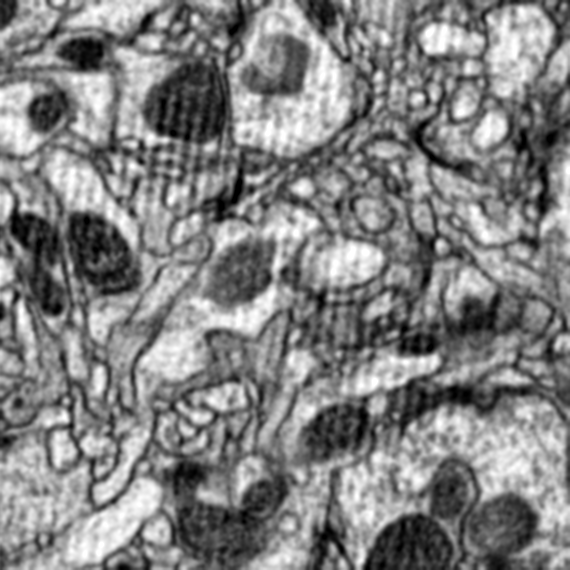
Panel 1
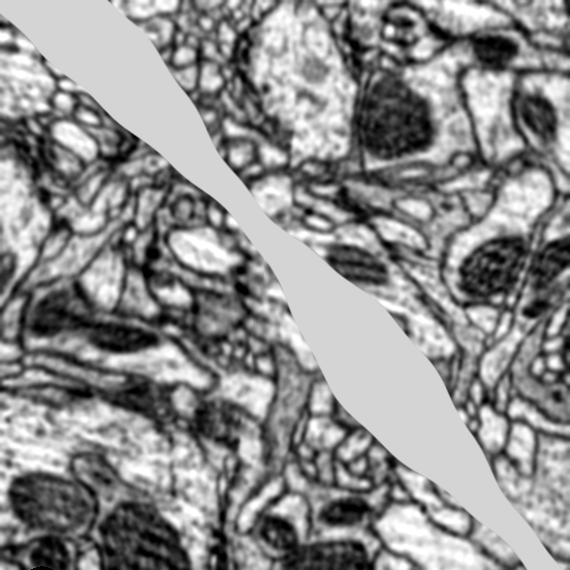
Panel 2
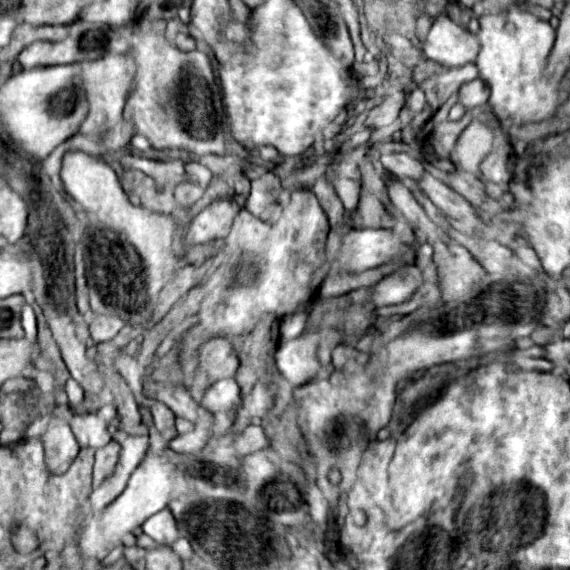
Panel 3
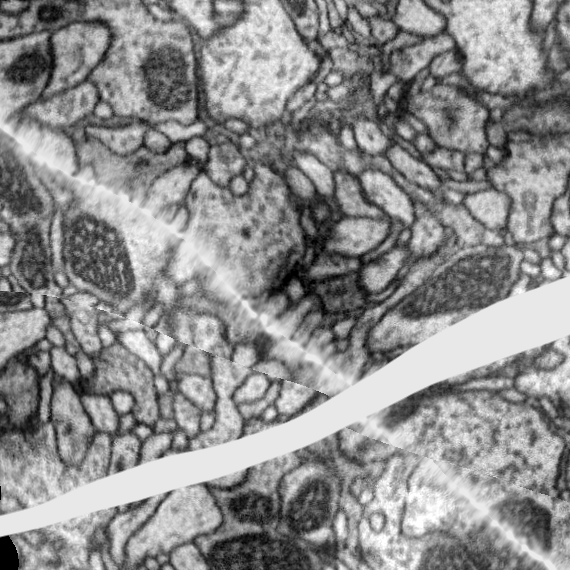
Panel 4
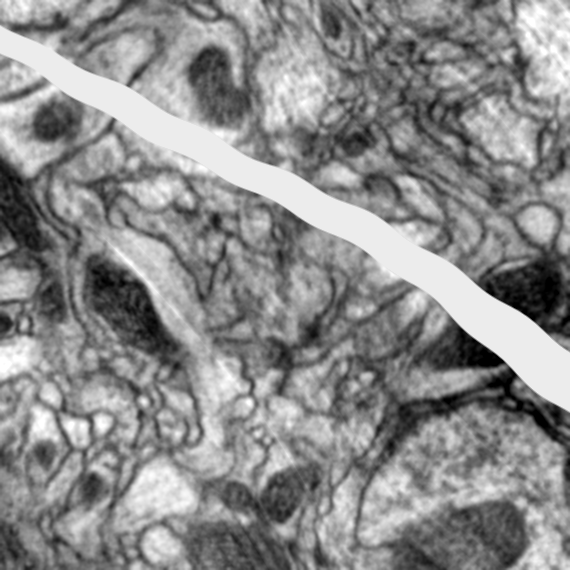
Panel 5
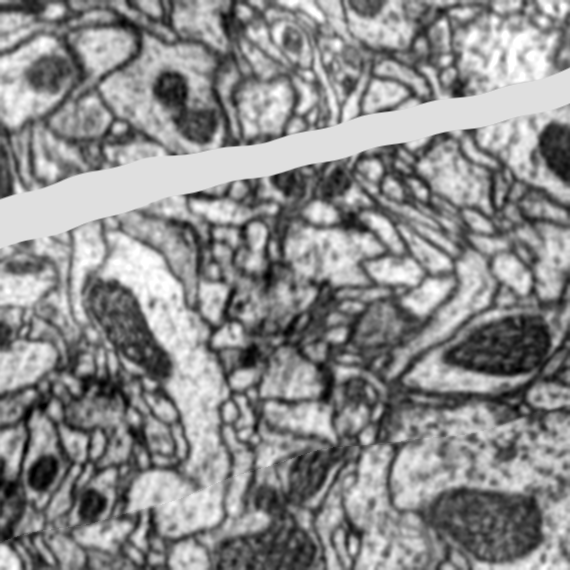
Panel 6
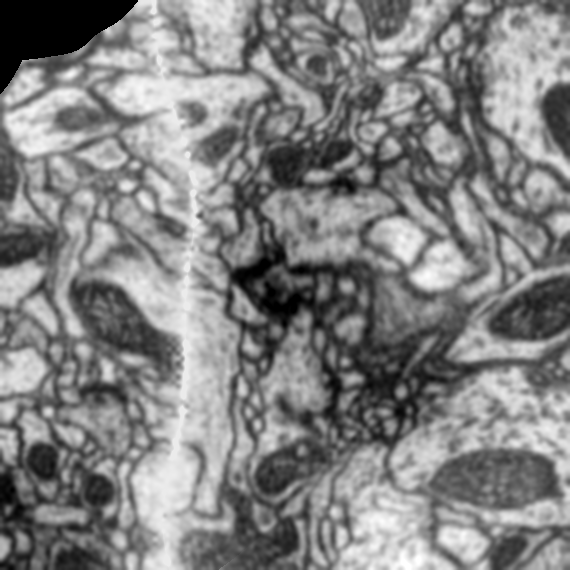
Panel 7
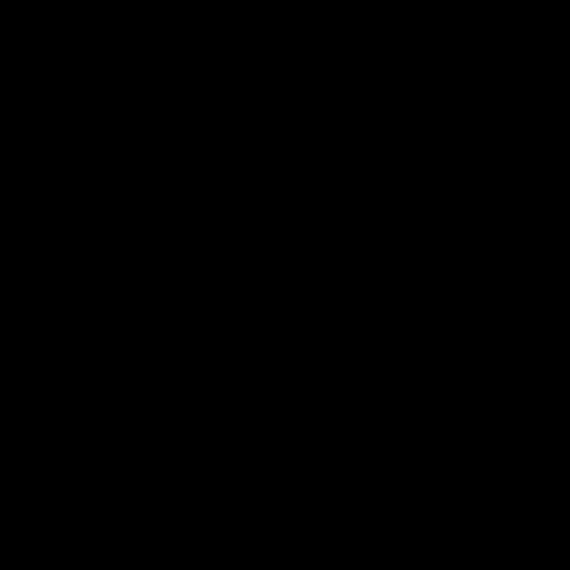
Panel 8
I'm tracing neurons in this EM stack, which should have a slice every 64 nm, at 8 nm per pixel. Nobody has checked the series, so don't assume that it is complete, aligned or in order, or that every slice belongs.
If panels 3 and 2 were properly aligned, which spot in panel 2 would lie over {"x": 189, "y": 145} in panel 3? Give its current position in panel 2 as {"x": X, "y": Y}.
{"x": 402, "y": 164}

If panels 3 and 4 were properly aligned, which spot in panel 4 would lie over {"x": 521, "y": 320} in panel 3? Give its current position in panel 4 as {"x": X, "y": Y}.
{"x": 482, "y": 299}

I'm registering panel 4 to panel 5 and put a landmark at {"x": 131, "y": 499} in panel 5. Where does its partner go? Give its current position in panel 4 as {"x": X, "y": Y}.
{"x": 165, "y": 516}

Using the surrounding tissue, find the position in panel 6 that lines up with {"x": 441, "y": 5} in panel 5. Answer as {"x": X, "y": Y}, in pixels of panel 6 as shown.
{"x": 387, "y": 22}

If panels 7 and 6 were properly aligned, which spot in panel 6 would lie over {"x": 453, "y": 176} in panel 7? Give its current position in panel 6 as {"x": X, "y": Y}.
{"x": 452, "y": 206}

